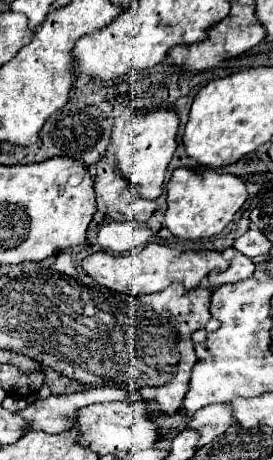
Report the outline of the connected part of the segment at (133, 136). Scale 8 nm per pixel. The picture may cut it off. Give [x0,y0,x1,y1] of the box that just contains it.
[117,110,179,200]

